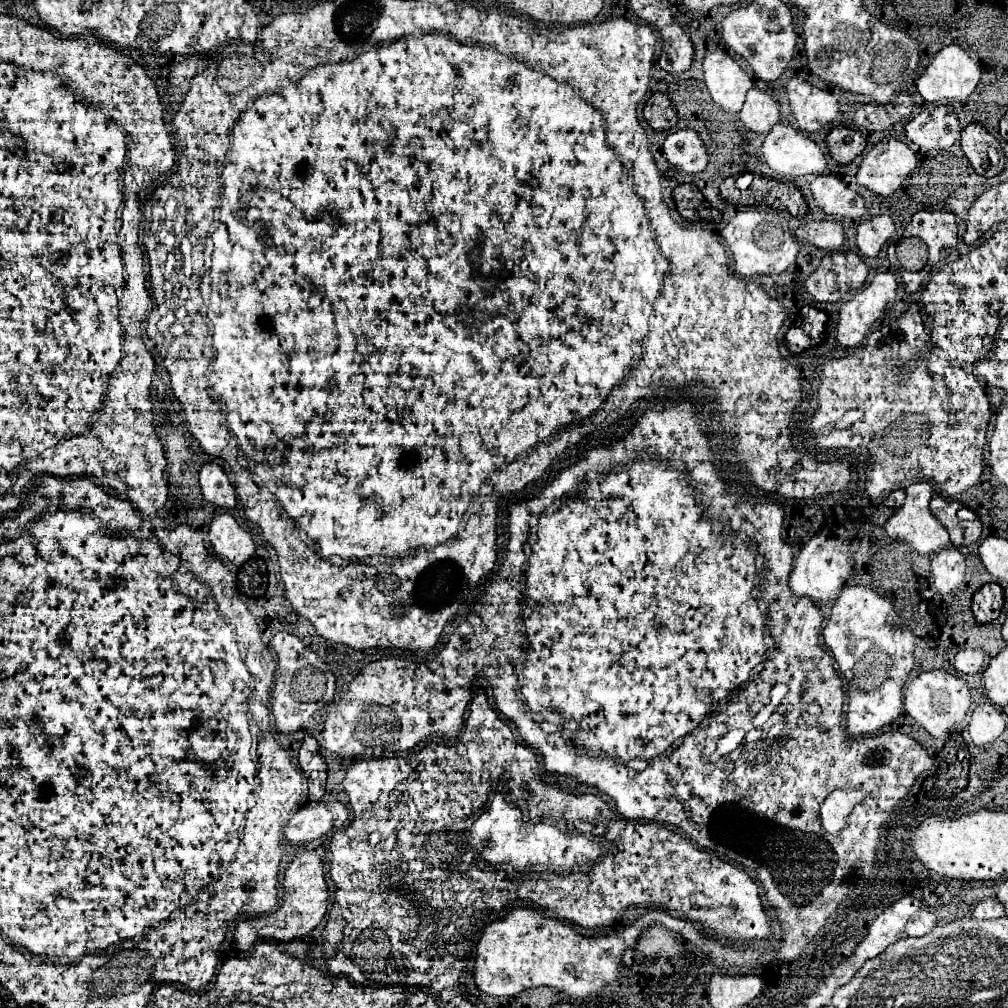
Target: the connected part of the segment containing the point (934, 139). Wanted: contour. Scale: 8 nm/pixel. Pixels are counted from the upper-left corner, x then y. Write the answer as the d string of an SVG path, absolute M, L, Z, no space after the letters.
M932 105L924 109L906 123L906 139L918 145L920 151L952 147L962 133L952 113L954 109L950 105Z

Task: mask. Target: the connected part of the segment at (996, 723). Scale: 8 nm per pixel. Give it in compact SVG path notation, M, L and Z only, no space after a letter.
M984 703L974 709L968 729L970 729L970 737L974 745L984 747L1002 735L1004 719L992 703Z

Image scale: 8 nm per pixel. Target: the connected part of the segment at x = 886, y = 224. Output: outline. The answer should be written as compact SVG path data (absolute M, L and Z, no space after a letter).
M876 215L870 219L864 219L858 225L856 233L856 245L858 251L866 257L876 257L880 247L894 235L894 221L888 215Z

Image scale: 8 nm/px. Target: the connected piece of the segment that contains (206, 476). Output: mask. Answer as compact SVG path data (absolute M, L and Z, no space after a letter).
M206 463L200 469L200 491L208 503L232 509L236 505L236 489L224 469L216 463Z

